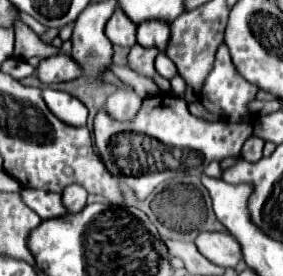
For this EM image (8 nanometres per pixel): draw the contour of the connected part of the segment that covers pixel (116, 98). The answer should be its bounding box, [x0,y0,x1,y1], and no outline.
[105,87,141,121]

